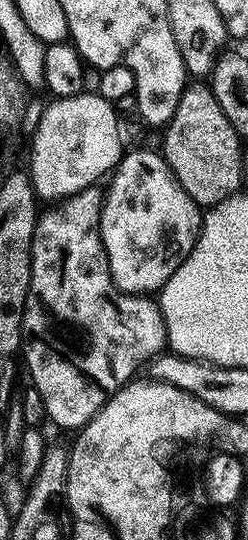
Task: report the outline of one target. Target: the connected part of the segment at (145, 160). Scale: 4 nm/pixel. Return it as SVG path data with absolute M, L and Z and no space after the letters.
M128 150L115 168L113 178L115 180L112 181L111 188L106 188L103 216L99 219L99 235L103 238L111 276L119 289L129 295L146 296L158 292L183 264L185 257L189 257L199 236L201 208L193 201L193 197L189 197L189 193L185 193L158 150Z

